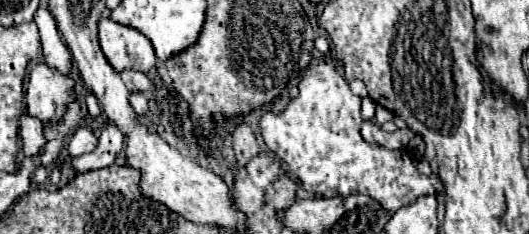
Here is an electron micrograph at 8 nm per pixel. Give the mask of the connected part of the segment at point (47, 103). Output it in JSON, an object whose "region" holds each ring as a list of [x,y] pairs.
{"region":[[[45,61],[37,63],[29,73],[29,85],[25,93],[27,113],[37,117],[41,123],[53,123],[53,119],[61,119],[61,111],[65,111],[65,103],[75,95],[75,79],[71,75],[61,75],[61,71],[53,71]]]}

